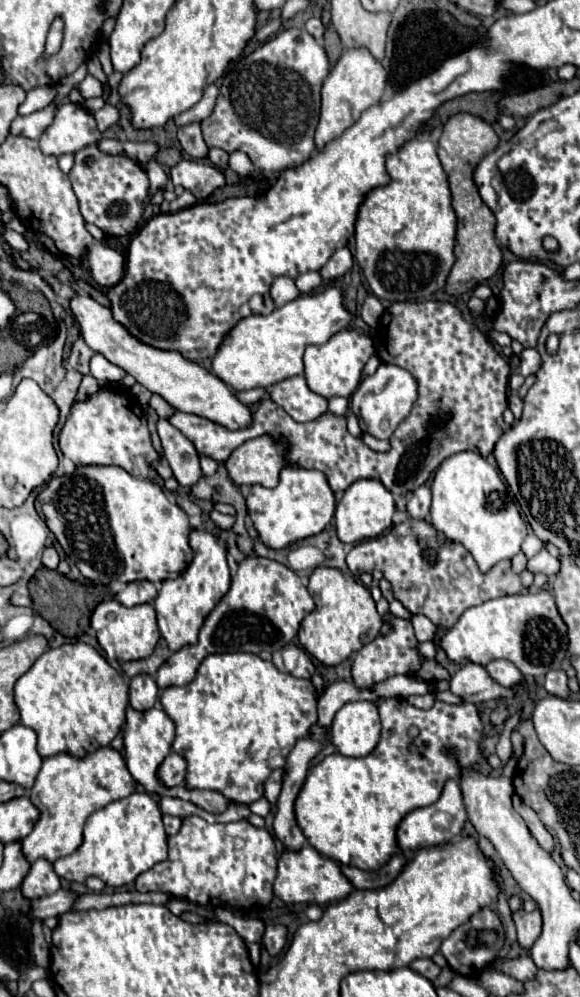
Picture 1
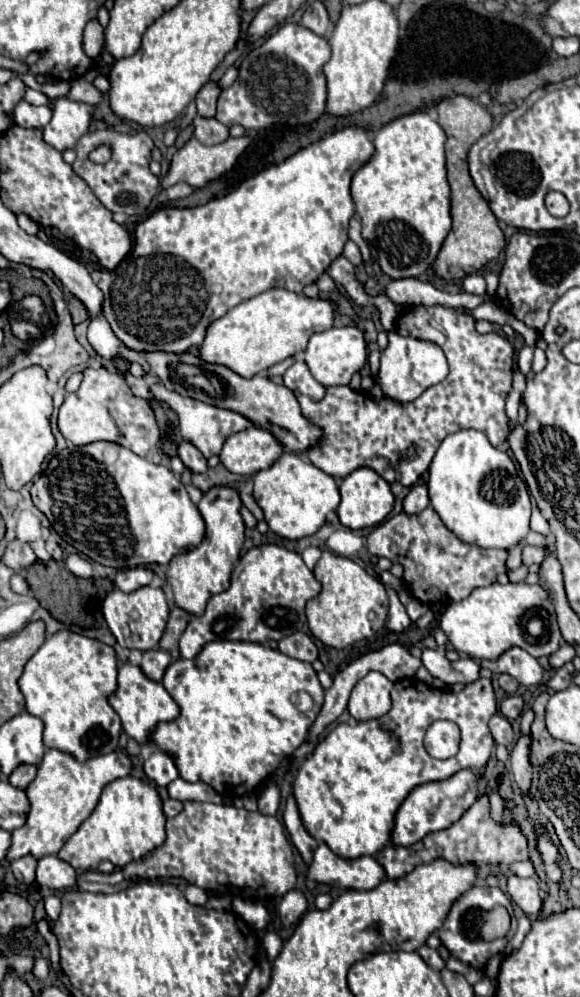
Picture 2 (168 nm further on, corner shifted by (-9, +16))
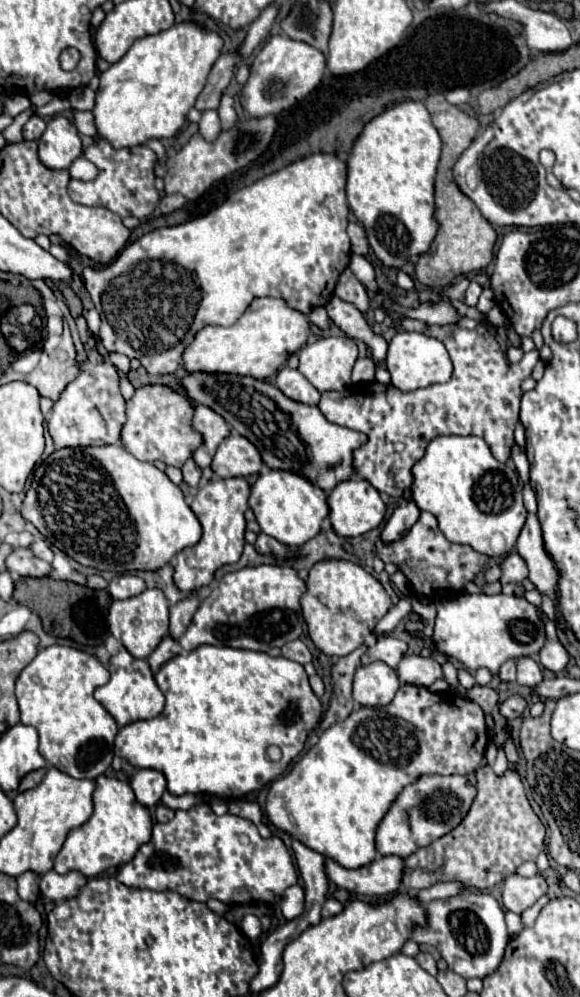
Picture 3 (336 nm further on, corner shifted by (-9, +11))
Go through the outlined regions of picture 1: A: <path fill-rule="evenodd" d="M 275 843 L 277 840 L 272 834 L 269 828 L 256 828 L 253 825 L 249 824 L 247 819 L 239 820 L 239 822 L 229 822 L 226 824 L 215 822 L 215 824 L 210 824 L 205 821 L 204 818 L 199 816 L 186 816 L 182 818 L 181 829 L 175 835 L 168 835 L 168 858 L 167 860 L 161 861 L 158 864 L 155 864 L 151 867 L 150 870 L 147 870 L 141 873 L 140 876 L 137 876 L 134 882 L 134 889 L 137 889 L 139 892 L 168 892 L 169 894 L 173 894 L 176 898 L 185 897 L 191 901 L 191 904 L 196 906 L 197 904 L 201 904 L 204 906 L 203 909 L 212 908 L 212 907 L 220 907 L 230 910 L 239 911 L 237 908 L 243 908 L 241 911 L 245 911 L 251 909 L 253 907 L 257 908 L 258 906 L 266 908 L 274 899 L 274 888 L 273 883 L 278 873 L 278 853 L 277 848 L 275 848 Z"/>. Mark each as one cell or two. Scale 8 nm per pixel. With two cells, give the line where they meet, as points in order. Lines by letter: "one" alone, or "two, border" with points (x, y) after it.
A: one

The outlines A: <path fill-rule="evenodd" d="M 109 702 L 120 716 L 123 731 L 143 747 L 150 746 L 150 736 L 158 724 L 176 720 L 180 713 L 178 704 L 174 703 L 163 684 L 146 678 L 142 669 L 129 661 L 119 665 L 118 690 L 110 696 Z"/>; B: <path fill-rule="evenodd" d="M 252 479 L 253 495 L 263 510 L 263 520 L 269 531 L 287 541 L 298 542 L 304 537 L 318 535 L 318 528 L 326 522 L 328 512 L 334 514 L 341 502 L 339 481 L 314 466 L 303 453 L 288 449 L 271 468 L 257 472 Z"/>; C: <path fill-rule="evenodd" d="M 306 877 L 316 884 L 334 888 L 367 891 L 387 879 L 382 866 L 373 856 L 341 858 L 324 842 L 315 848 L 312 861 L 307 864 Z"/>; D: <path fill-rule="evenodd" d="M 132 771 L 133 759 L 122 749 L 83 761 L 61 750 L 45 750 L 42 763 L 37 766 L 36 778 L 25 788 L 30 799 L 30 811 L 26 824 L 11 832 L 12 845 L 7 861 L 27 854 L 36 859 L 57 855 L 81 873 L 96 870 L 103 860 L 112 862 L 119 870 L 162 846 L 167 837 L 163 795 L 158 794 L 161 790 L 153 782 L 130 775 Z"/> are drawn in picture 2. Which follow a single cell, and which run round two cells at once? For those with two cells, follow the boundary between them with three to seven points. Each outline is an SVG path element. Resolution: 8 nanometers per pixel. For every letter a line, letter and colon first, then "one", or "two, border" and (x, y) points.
A: one
B: one
C: one
D: two, border (129, 775), (118, 777), (110, 781), (103, 788), (97, 804), (59, 848), (57, 854)

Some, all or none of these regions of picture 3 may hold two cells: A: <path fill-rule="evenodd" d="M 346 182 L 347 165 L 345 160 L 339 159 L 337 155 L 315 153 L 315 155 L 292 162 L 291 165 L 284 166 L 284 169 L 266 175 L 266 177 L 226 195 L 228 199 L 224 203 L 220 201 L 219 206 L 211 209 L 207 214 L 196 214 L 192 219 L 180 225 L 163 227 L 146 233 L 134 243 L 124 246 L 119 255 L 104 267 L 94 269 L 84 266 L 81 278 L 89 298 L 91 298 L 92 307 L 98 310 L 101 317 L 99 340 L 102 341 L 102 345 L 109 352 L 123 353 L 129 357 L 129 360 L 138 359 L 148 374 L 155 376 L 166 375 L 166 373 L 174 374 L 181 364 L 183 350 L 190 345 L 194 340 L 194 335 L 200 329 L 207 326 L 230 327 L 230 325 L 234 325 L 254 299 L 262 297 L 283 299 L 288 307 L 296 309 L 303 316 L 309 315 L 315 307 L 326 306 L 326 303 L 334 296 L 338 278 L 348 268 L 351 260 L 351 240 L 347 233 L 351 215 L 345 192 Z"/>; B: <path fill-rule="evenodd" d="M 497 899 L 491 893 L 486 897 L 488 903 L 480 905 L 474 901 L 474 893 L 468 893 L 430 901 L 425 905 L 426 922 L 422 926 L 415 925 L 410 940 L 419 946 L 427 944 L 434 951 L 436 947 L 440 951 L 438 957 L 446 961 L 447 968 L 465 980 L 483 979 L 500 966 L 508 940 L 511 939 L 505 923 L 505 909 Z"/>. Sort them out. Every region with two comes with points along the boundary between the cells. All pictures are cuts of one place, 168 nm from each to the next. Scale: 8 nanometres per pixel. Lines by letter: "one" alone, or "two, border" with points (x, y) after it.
A: one
B: one

